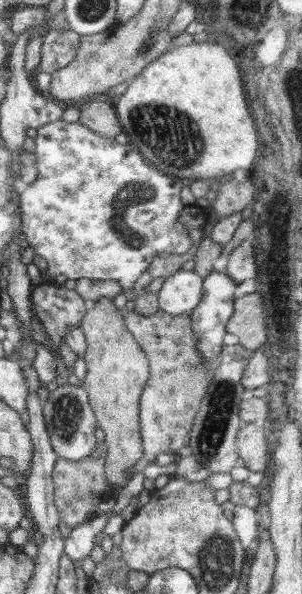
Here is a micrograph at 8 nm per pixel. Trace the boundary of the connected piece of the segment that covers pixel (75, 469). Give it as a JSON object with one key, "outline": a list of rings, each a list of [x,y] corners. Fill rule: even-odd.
{"outline":[[[100,442],[100,444],[96,444],[92,455],[82,462],[74,463],[60,457],[56,460],[53,471],[54,505],[59,514],[59,531],[64,538],[80,523],[94,517],[98,504],[102,501],[102,496],[106,492],[111,492],[104,474],[106,452],[105,442]]]}

